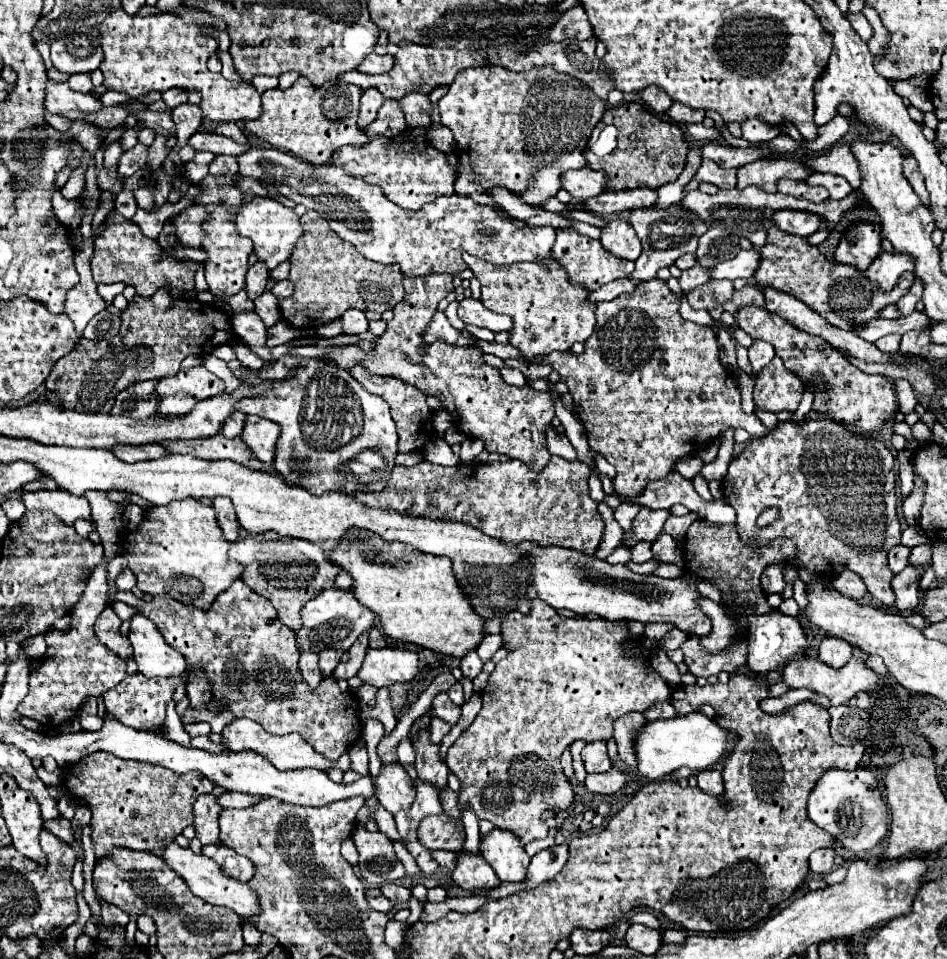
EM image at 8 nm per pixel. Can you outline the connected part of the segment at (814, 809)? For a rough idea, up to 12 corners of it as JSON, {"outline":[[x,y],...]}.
{"outline":[[867,768],[823,772],[811,820],[851,852],[889,830]]}

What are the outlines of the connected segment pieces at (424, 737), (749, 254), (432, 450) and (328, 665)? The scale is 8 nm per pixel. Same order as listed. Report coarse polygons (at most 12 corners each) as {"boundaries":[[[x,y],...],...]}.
{"boundaries":[[[429,728],[413,740],[419,778],[445,788],[449,770]],[[755,248],[711,268],[717,280],[749,280],[759,266]],[[443,438],[429,440],[425,460],[441,466],[459,464]],[[325,648],[319,666],[325,676],[333,674],[344,651]]]}

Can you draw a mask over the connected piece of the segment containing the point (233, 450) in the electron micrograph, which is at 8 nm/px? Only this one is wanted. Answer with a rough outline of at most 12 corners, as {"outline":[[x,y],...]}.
{"outline":[[223,434],[201,440],[171,440],[169,454],[205,460],[233,460],[253,470],[277,474],[255,460],[241,438]]}

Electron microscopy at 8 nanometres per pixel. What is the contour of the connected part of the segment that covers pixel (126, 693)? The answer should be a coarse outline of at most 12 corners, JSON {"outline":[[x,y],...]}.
{"outline":[[125,676],[103,694],[125,726],[153,730],[177,678]]}

